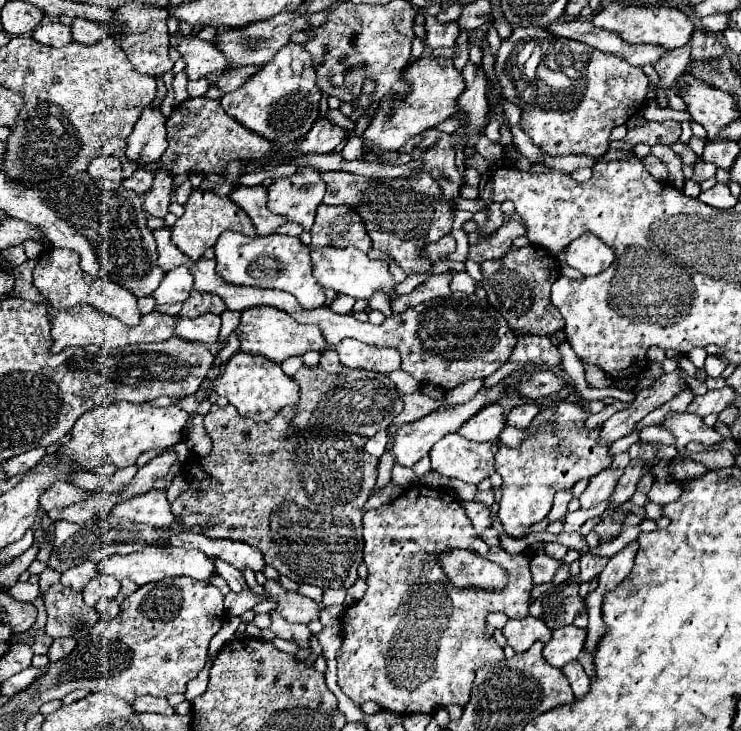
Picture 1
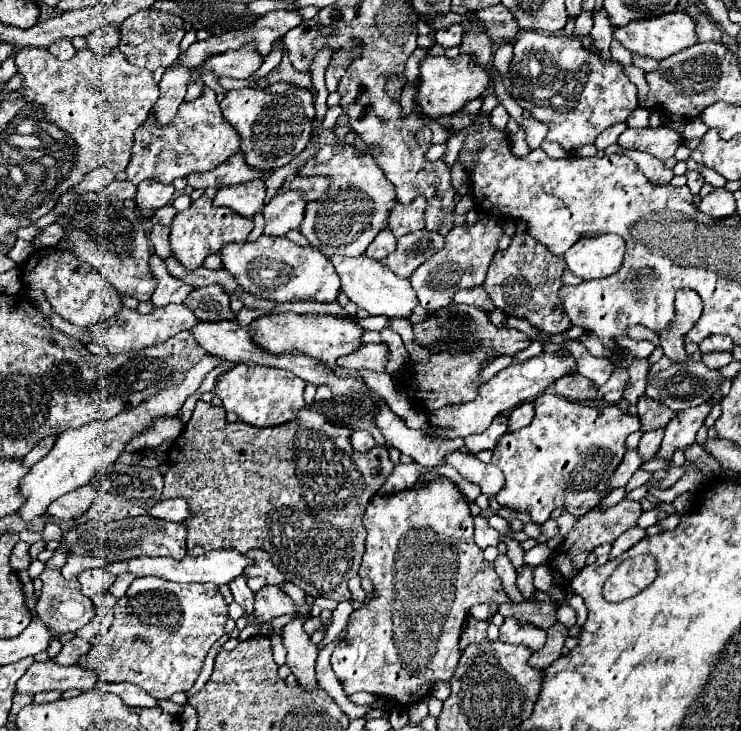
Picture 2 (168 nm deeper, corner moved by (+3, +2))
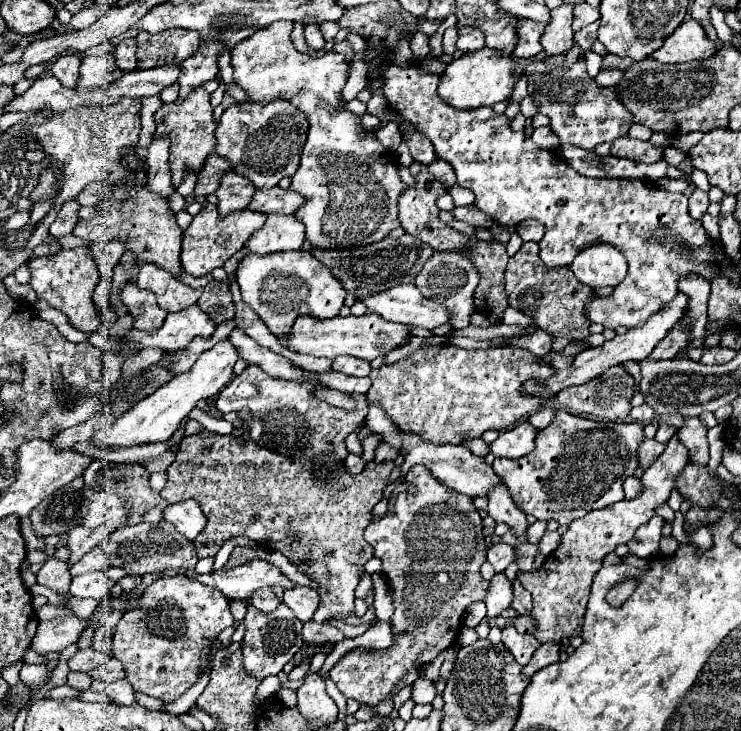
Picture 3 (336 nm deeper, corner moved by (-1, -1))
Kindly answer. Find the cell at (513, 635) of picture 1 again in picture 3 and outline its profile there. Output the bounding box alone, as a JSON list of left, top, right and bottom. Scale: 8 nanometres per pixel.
[502,627,540,665]

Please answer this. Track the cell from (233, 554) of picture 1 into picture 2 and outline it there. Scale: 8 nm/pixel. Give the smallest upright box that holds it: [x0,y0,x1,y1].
[244,552,286,586]

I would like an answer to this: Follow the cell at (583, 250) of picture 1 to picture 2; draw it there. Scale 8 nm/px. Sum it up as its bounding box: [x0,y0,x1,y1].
[564,234,624,280]

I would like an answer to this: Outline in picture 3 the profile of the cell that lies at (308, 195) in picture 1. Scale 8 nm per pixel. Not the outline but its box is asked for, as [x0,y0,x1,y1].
[244,215,304,255]

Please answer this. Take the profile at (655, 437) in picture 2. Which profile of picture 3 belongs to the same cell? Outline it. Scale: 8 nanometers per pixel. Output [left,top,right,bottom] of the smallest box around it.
[656,423,676,443]

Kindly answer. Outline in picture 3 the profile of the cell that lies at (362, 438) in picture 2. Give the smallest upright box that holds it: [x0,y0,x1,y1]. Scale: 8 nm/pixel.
[344,453,364,475]

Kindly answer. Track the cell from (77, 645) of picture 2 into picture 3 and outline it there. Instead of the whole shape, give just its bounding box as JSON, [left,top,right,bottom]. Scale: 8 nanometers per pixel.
[68,649,108,673]

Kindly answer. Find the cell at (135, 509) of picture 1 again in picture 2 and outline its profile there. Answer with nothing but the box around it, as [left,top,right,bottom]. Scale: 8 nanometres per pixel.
[150,498,188,522]

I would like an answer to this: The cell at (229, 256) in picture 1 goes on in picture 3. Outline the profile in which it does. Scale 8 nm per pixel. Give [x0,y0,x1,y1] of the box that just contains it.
[236,249,346,337]

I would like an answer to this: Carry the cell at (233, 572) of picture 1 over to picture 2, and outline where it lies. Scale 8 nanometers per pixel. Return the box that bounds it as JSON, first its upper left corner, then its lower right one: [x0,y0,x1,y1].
[228,576,254,610]

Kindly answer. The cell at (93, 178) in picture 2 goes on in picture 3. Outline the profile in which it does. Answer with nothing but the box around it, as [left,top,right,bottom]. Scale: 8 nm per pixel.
[50,199,78,237]

